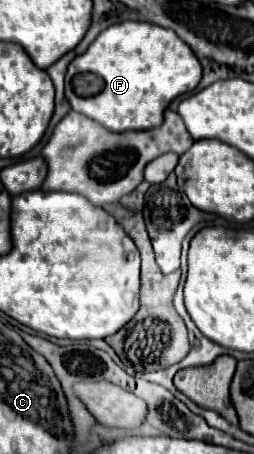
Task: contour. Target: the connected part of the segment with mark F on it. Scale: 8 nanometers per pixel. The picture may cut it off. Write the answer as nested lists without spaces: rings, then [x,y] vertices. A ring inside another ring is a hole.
[[[119,22],[103,30],[83,54],[71,60],[67,68],[65,98],[75,112],[85,114],[111,132],[149,130],[157,128],[163,122],[163,112],[169,102],[185,92],[191,92],[199,84],[199,80],[201,64],[195,58],[193,50],[181,38],[177,38],[175,32],[147,22]]]

